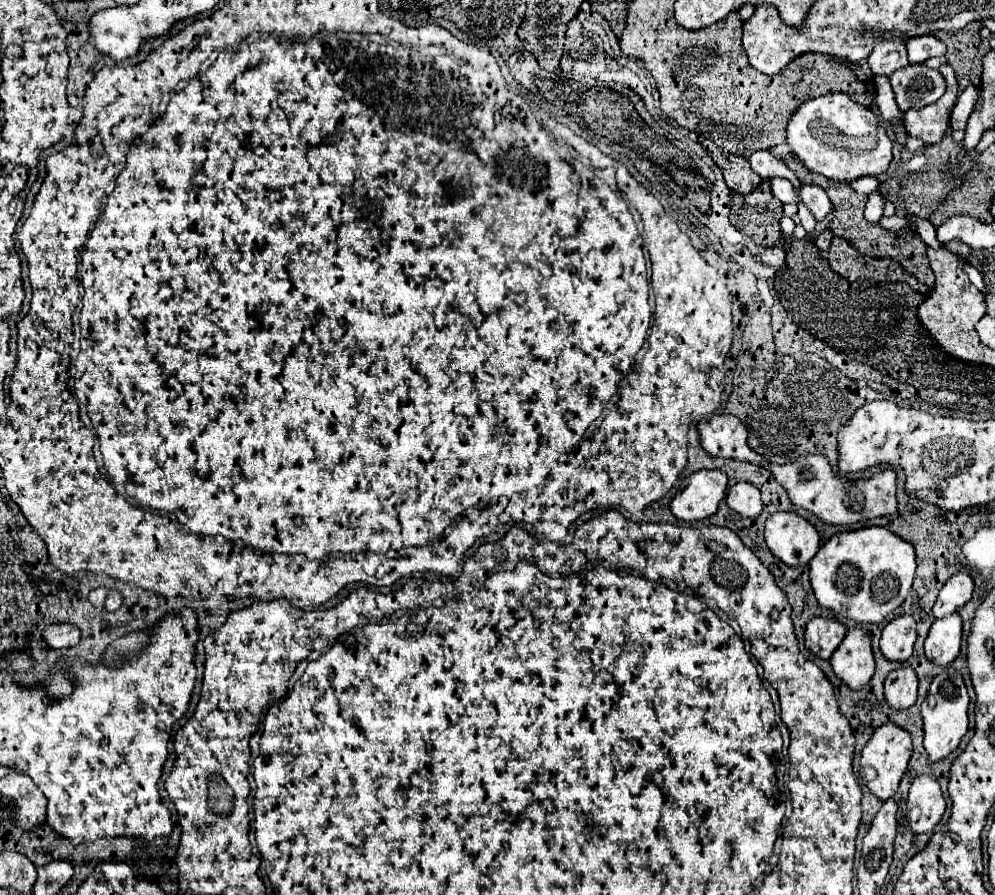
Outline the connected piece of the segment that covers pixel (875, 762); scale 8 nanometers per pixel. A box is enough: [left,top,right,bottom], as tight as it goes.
[860,722,912,802]

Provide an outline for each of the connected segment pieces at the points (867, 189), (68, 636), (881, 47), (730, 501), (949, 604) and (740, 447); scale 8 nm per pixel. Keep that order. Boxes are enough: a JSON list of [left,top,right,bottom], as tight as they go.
[[850,176,880,195],[44,624,80,648],[868,40,908,76],[726,482,762,518],[932,574,974,618],[698,414,762,464]]

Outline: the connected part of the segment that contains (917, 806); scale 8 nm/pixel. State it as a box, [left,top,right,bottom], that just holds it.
[906,776,946,834]

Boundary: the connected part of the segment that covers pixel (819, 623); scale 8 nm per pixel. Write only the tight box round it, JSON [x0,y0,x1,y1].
[806,618,846,660]

